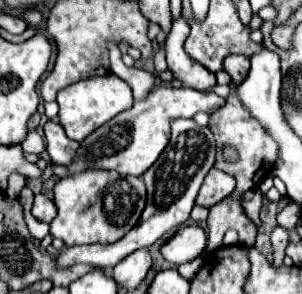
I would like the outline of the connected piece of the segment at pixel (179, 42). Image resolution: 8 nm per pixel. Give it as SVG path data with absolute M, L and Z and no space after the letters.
M180 16L172 22L170 34L166 36L166 42L164 42L168 68L172 70L174 78L184 82L184 86L204 92L206 88L216 84L216 76L186 54L184 40L188 38L188 32L190 32L190 26L184 16Z

